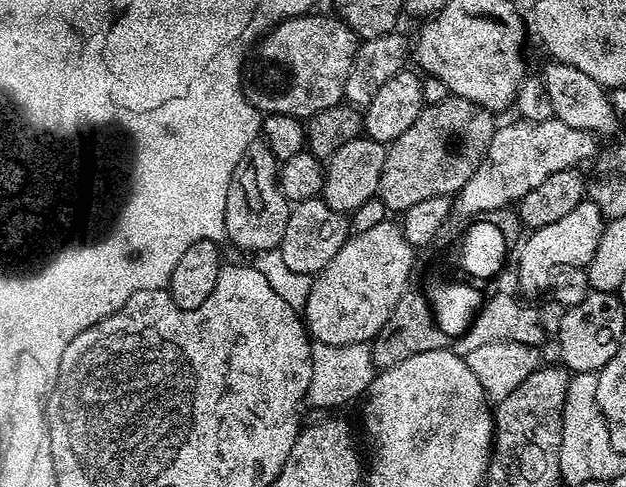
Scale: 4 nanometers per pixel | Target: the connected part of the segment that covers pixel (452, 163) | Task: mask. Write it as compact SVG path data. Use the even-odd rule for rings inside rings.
M456 96L443 100L443 104L431 104L421 110L415 124L411 124L411 128L407 128L403 136L388 143L379 191L379 197L383 200L386 211L404 212L419 204L419 200L431 200L435 196L446 198L460 194L463 184L471 180L475 168L479 168L479 164L485 159L495 129L493 118L495 118L494 111Z

